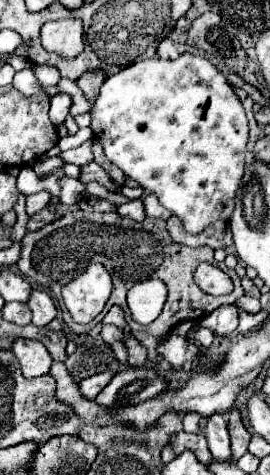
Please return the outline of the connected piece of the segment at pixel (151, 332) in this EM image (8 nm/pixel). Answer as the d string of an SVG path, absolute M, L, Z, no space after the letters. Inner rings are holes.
M77 210L73 214L67 214L67 216L43 226L43 228L35 230L35 232L27 232L23 242L21 242L21 256L19 256L17 268L29 282L53 292L53 296L59 300L57 304L63 312L65 324L75 334L87 334L95 324L102 321L113 304L119 304L125 312L126 323L131 326L131 334L147 348L147 360L151 364L163 364L165 360L163 360L163 356L157 354L157 346L161 344L161 340L165 340L165 336L169 336L169 332L181 320L203 318L203 316L211 314L215 308L219 308L221 304L233 304L243 294L241 278L235 274L234 269L228 268L224 262L216 263L216 265L221 266L221 270L233 280L233 286L235 286L233 292L227 296L211 296L211 294L203 292L193 280L193 272L197 270L197 266L201 262L215 264L213 248L209 248L209 246L189 248L183 244L175 244L165 228L165 220L145 218L143 222L133 222L129 218L119 216L117 212ZM85 242L87 242L87 246L85 246ZM97 262L105 264L107 272L113 276L111 296L102 310L101 316L97 316L89 324L75 324L63 303L61 290L69 280L73 280L73 276L77 276L77 272L83 272L89 264L97 264ZM143 280L163 280L165 286L169 288L167 306L163 308L161 316L148 326L142 326L131 318L127 300L125 300L129 288L137 282L143 282Z

